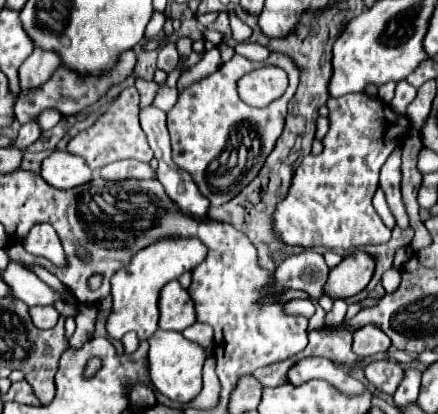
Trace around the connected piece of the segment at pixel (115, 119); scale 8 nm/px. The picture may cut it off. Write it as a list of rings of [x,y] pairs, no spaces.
[[[135,86],[125,88],[117,100],[113,100],[113,104],[107,108],[105,114],[99,116],[99,120],[79,132],[75,138],[69,140],[67,144],[67,152],[81,156],[87,166],[91,170],[101,170],[105,164],[111,164],[115,160],[125,160],[125,158],[135,158],[141,162],[149,162],[153,158],[153,152],[147,144],[145,132],[139,126],[139,92],[135,90]]]

